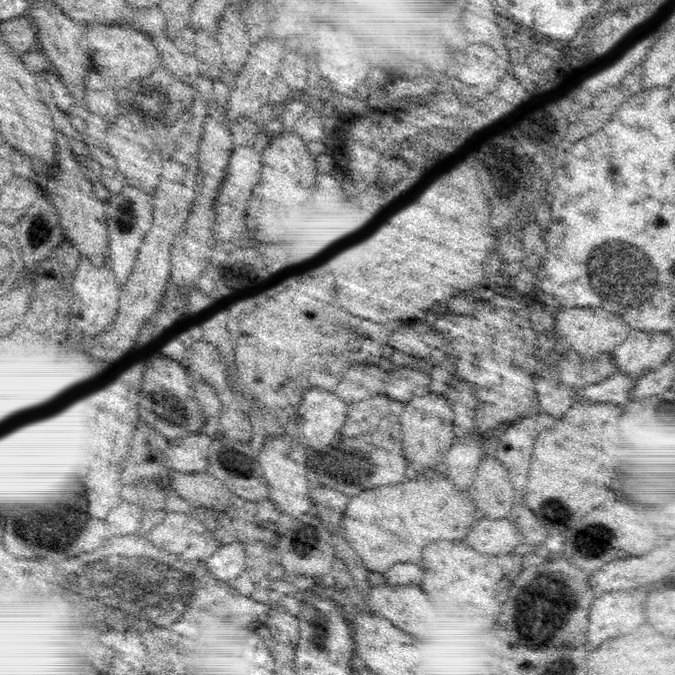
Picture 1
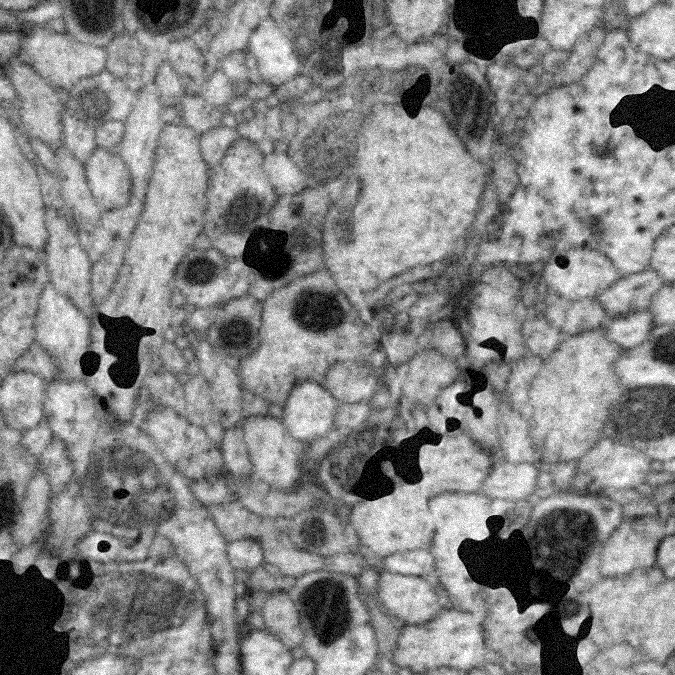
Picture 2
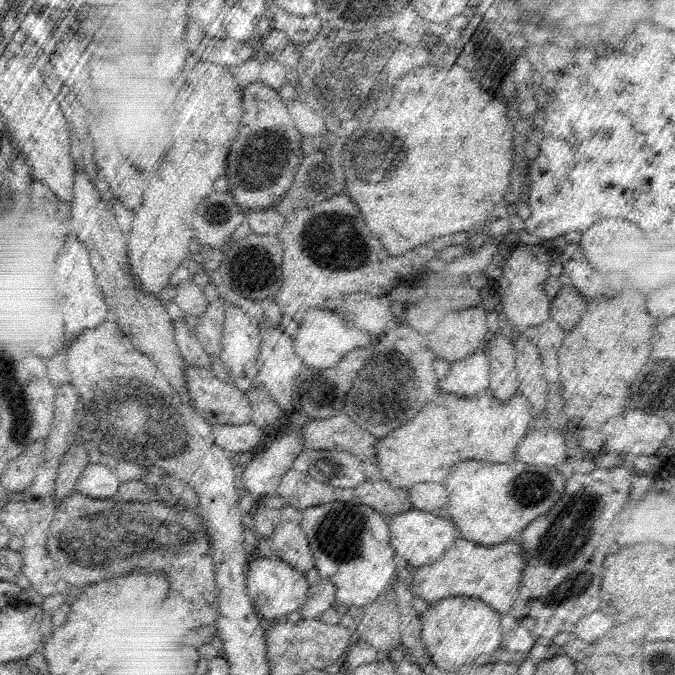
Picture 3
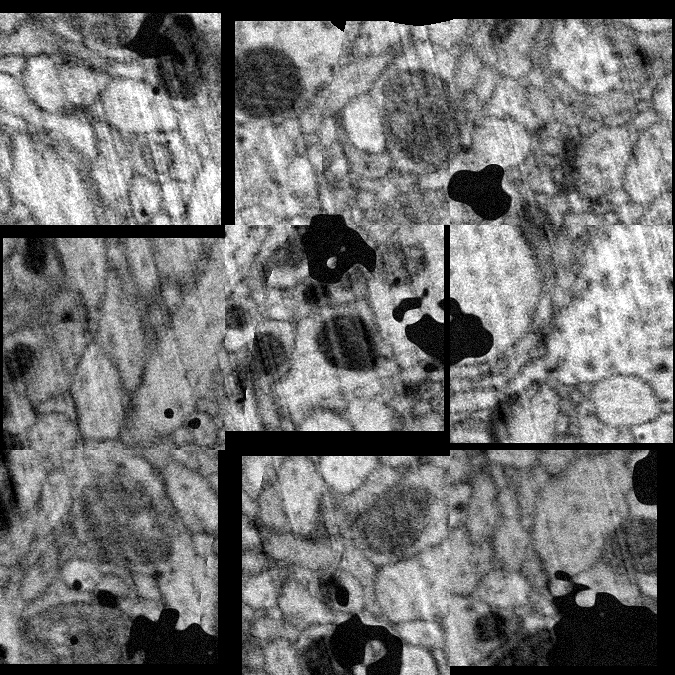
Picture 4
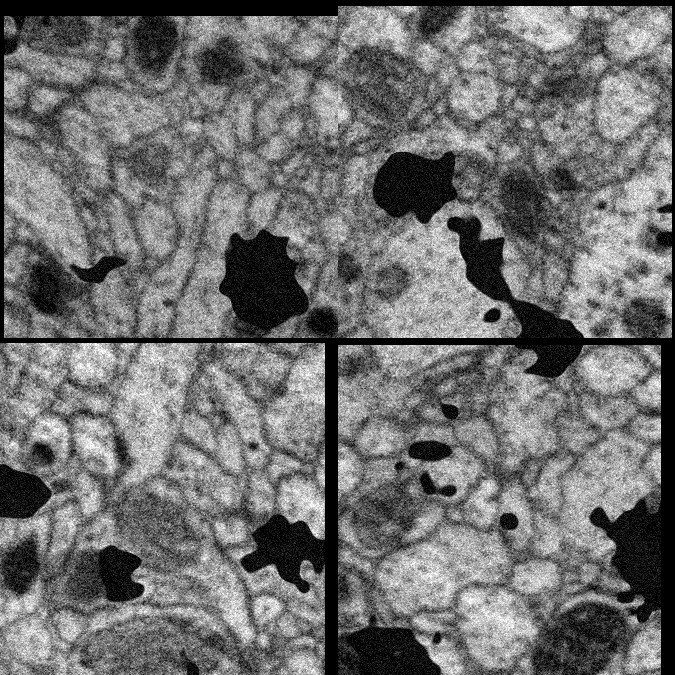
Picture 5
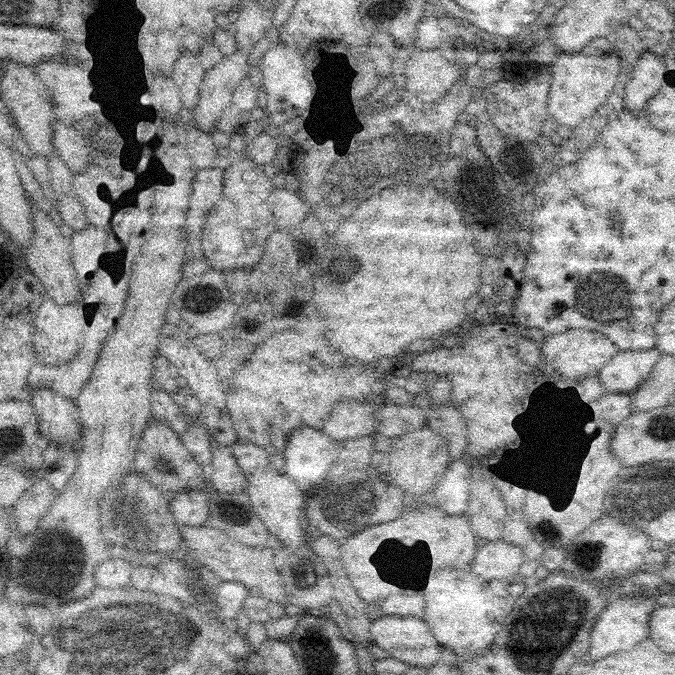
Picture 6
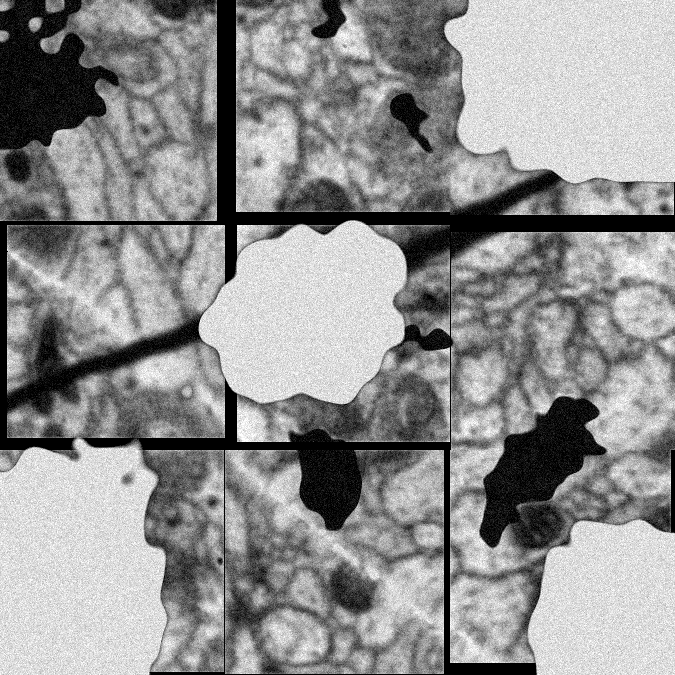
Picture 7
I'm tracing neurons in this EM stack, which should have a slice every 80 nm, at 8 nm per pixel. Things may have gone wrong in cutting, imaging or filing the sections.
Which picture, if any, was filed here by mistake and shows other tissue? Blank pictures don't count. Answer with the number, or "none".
none

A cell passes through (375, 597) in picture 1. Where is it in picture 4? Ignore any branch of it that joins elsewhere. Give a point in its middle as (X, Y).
(414, 673)

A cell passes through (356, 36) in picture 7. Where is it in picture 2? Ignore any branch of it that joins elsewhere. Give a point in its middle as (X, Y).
(278, 61)

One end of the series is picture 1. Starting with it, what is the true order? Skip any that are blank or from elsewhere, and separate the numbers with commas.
1, 6, 5, 2, 4, 3, 7

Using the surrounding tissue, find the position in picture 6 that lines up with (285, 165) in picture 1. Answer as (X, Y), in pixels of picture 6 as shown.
(243, 186)

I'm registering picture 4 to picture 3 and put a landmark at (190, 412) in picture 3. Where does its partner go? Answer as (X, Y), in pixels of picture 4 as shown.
(176, 520)

